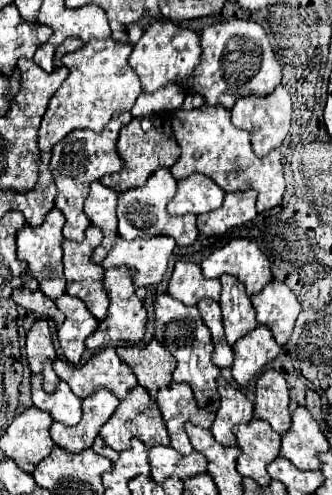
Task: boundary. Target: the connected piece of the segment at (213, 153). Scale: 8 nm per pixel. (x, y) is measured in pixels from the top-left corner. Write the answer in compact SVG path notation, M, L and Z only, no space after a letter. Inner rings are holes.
M203 105L201 109L193 109L193 111L185 111L185 109L175 109L171 113L171 125L173 125L173 133L177 143L181 145L181 157L179 161L171 167L171 175L181 181L193 173L201 173L211 177L223 191L247 191L247 189L255 189L259 193L257 197L257 209L259 211L267 211L271 207L275 207L283 193L285 193L285 179L283 179L283 165L281 165L281 155L279 151L271 151L265 157L257 157L251 149L251 141L249 141L249 133L237 129L231 123L231 111L227 107L221 105Z

